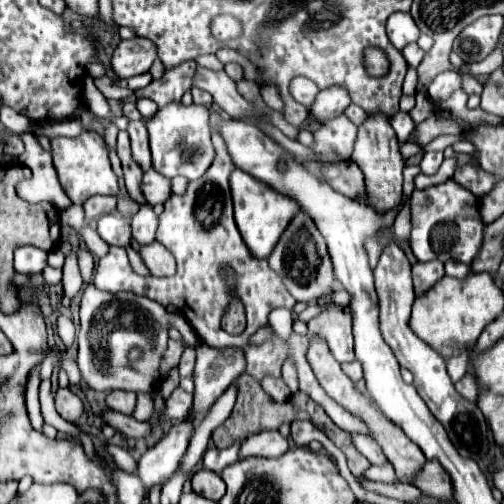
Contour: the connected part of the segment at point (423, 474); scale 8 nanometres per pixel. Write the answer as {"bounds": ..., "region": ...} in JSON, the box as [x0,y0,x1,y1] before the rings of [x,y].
{"bounds":[413,460,451,502],"region":[[[429,460],[417,474],[415,474],[415,482],[413,486],[417,486],[419,490],[423,490],[427,496],[437,498],[441,502],[451,500],[451,478],[447,476],[447,472],[443,472],[439,462]]]}

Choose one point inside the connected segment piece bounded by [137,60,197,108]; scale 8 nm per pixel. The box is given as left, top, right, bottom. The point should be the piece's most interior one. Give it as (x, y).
(174, 84)

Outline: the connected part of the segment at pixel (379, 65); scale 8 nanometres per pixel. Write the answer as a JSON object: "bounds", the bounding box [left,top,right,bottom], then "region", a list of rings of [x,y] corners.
{"bounds":[365,48,387,76],"region":[[[373,48],[371,52],[367,52],[365,60],[371,76],[383,76],[383,72],[387,72],[387,58],[383,56],[383,52],[379,52],[379,48]]]}

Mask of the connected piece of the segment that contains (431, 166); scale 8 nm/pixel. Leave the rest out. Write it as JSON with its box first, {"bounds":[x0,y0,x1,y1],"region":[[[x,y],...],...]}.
{"bounds":[421,152,443,174],"region":[[[427,152],[421,160],[421,172],[423,174],[435,174],[443,162],[443,152]]]}

